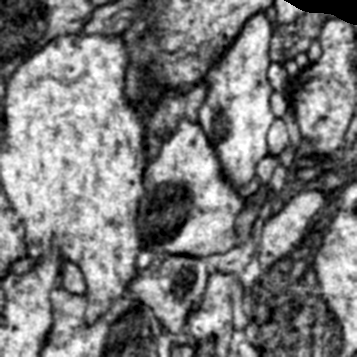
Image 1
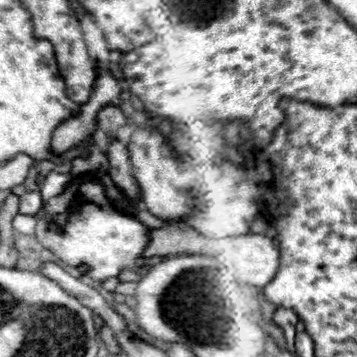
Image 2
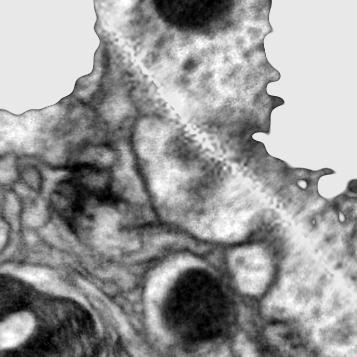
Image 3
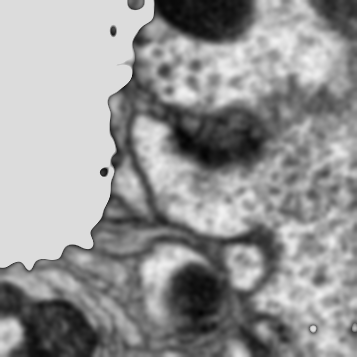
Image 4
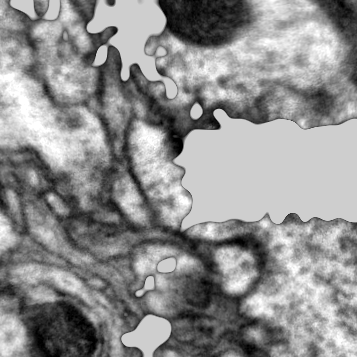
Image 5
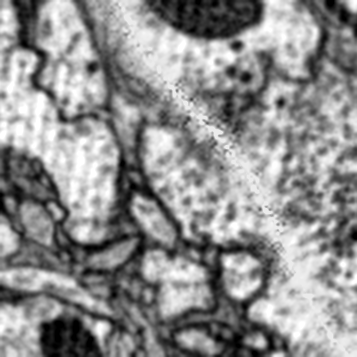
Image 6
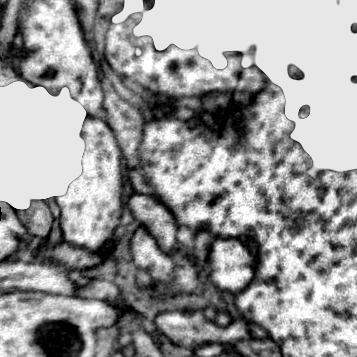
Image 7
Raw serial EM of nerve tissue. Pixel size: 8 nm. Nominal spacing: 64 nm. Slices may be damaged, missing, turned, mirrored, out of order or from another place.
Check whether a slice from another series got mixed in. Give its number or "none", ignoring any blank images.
1

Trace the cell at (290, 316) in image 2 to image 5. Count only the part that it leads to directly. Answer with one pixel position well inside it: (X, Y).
(255, 335)

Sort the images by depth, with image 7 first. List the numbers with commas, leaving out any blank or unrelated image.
7, 6, 5, 4, 3, 2

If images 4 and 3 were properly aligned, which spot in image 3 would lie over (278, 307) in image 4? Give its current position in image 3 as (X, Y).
(284, 312)

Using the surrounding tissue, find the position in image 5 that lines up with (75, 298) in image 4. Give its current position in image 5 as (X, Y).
(76, 297)

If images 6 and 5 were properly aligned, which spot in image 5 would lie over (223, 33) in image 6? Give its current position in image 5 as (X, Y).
(214, 44)

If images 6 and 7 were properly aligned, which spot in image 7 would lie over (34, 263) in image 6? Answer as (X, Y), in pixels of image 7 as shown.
(31, 260)

